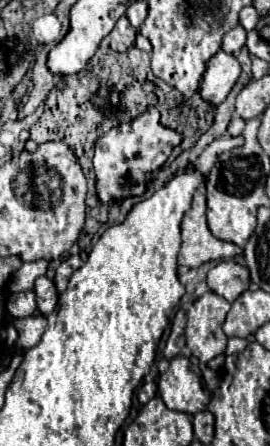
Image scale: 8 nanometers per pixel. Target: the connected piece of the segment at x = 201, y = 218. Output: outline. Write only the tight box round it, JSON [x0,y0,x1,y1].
[179,182,241,268]

